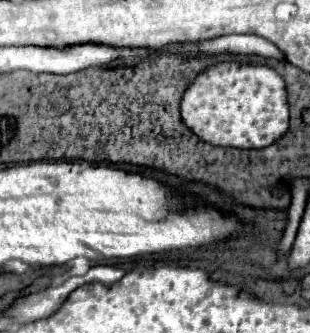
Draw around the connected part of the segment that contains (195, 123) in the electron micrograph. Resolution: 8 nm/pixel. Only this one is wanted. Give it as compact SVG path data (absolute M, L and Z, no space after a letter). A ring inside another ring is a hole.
M218 63L196 77L180 105L184 123L204 141L222 147L260 149L288 129L284 79L268 67L248 63Z

